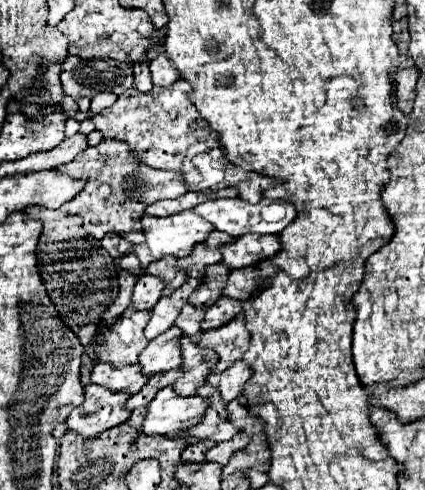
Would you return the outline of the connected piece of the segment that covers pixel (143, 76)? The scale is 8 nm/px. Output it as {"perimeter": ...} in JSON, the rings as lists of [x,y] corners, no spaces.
{"perimeter":[[[146,62],[134,66],[134,86],[140,92],[150,92],[152,90],[152,78],[150,78],[150,68]]]}

